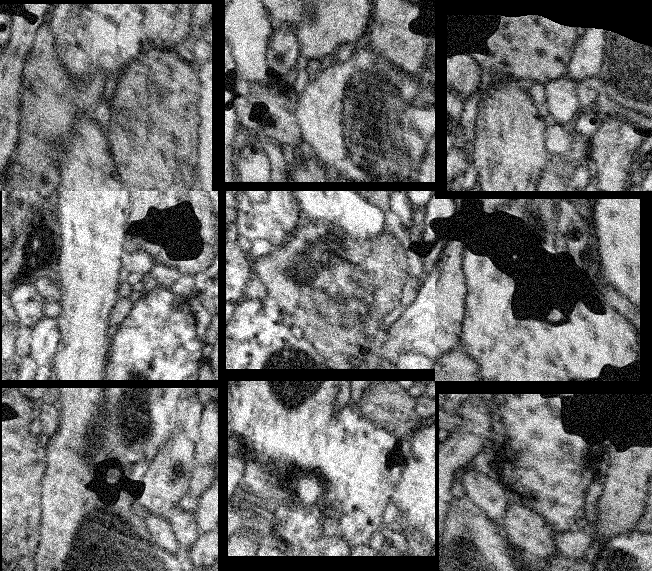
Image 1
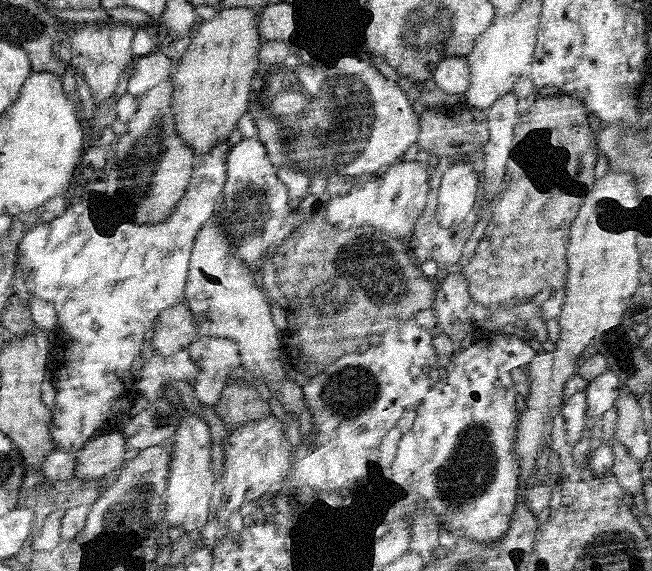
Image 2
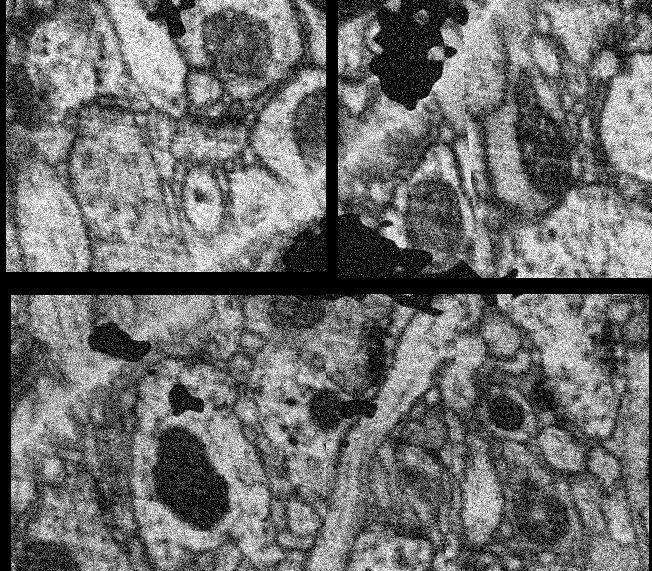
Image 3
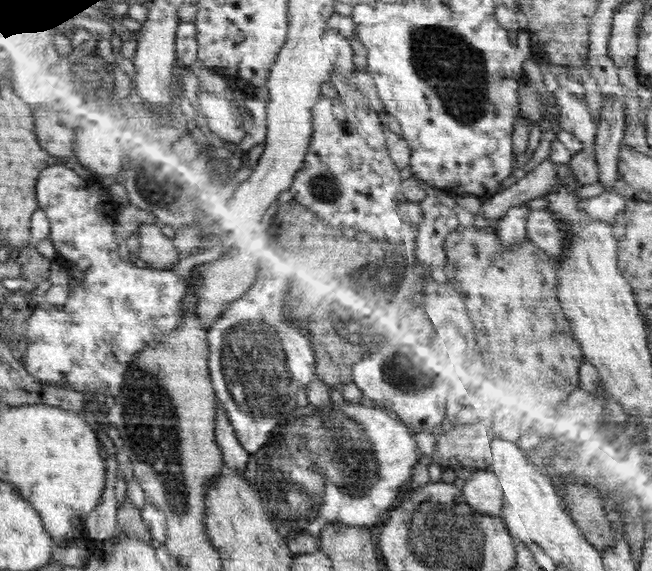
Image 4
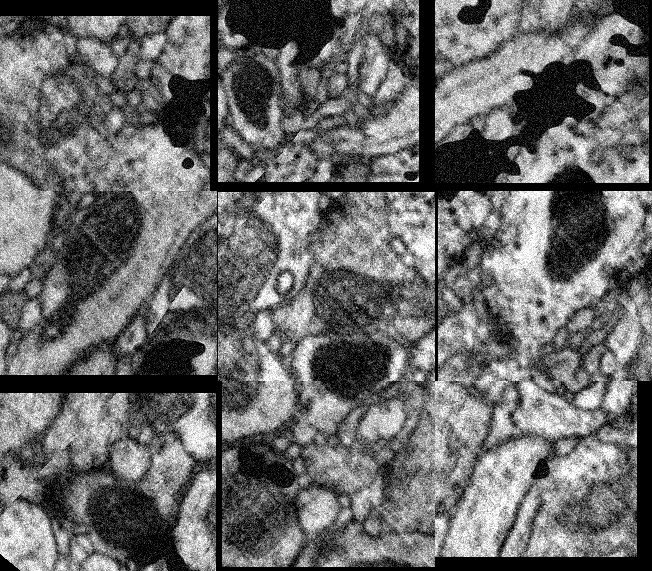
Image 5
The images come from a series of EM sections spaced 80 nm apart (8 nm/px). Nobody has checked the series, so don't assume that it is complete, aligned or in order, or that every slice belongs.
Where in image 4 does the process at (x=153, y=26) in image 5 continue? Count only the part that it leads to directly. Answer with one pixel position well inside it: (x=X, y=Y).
(x=10, y=196)

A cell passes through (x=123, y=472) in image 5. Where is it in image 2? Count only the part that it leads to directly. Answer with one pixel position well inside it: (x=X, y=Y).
(x=279, y=22)

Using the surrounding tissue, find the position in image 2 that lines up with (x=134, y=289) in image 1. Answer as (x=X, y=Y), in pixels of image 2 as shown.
(x=536, y=333)

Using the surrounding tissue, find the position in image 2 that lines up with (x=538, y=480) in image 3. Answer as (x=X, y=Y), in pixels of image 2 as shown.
(x=131, y=485)

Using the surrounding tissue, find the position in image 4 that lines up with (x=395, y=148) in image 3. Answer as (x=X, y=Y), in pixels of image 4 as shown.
(x=299, y=441)

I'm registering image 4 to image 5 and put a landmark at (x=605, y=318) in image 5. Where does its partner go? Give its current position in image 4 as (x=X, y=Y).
(x=535, y=113)

